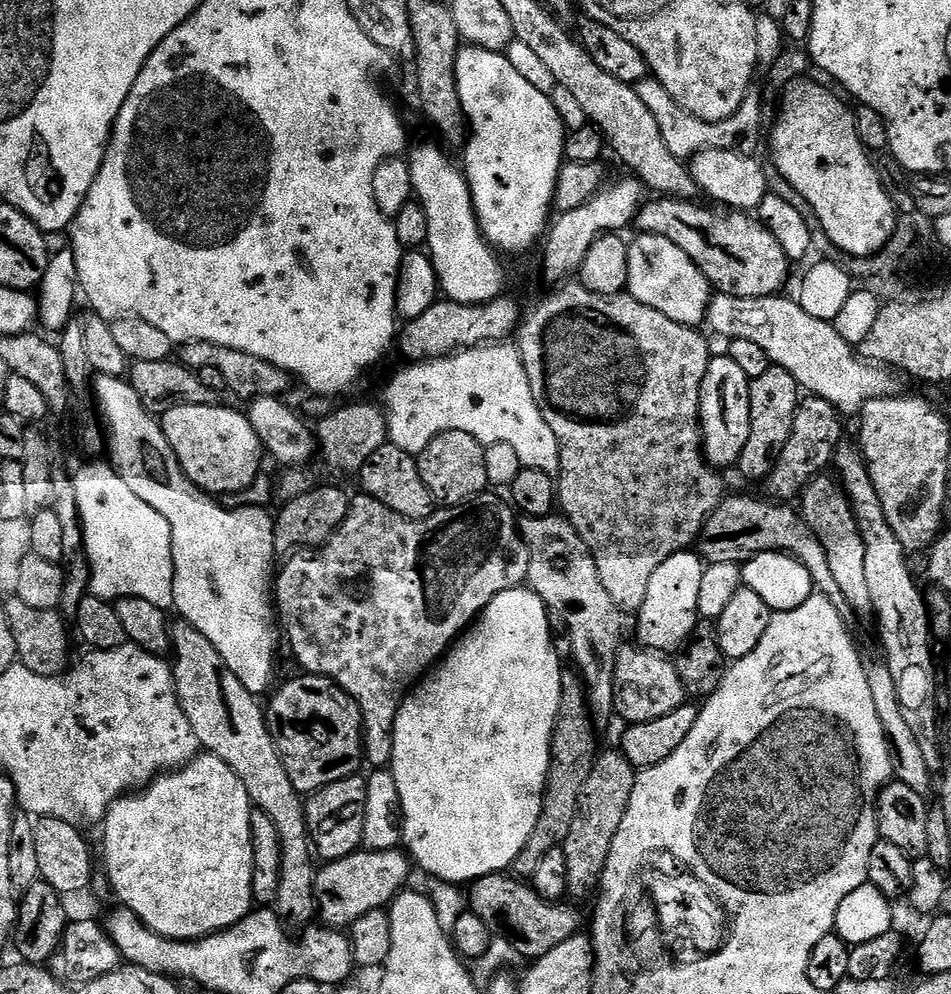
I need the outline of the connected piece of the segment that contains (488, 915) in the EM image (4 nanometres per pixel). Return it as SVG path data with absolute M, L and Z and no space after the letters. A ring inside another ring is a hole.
M512 874L483 876L471 885L470 911L482 918L486 926L499 939L510 942L522 958L529 961L540 960L554 946L562 946L566 938L577 935L580 928L580 912L568 902L553 902L542 899L531 883Z

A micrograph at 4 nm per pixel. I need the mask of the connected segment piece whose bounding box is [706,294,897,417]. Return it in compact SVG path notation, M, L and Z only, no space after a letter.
M784 294L760 298L713 295L706 324L712 332L726 334L726 338L731 340L754 342L765 350L775 367L794 374L807 395L830 402L845 417L855 417L863 413L871 400L893 395L897 391L897 377L889 369L860 359L853 345L838 334L835 323L813 318L802 310L799 302L787 300Z

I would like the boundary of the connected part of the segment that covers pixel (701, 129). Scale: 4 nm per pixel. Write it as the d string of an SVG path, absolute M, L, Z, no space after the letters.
M654 78L643 80L634 87L638 98L642 98L642 102L650 109L650 114L654 114L662 139L675 157L690 160L708 149L726 150L751 157L756 154L762 130L762 112L755 98L745 100L744 105L730 118L718 123L708 123L702 122L688 110L682 110L682 106L678 106L678 102L670 98L670 90L666 90L666 86L662 86Z

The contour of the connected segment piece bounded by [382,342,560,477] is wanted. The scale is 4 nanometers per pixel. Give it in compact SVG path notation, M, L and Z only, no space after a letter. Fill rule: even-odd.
M501 342L486 344L482 348L467 348L463 352L444 357L443 360L412 362L404 368L384 388L382 411L388 419L388 438L398 450L406 450L417 457L438 434L450 430L462 430L470 434L479 444L501 444L518 450L521 465L534 470L542 470L555 477L560 471L560 439L550 430L550 422L542 418L538 402L534 402L534 390L530 388L530 378L520 357L520 349L515 343Z

